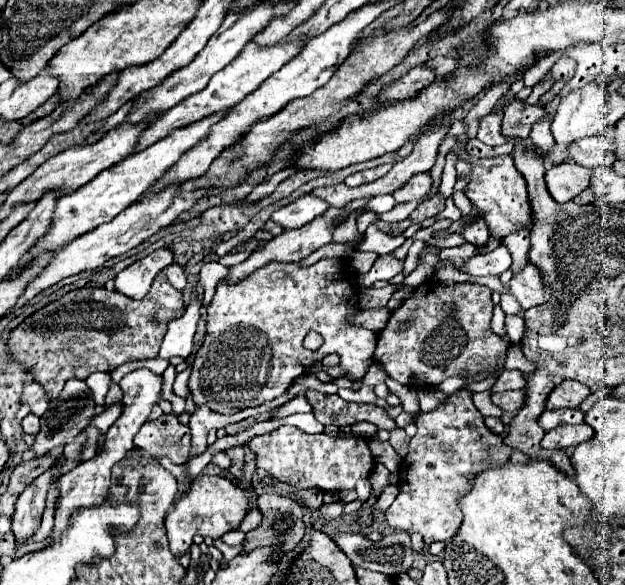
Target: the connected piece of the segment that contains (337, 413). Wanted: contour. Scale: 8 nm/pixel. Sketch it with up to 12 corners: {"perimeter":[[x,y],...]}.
{"perimeter":[[308,390],[308,402],[324,426],[372,422],[392,430],[396,422],[374,404],[346,402],[338,394]]}

